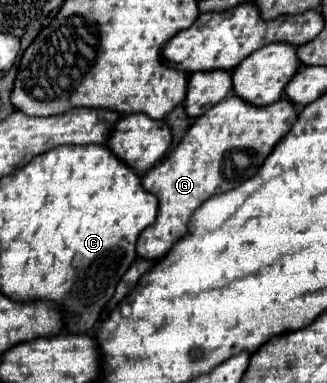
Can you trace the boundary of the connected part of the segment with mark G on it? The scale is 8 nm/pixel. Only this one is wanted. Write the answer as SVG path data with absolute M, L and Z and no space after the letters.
M228 95L208 113L198 117L178 147L142 177L142 187L158 199L160 207L156 221L138 237L138 257L152 261L162 259L186 233L192 213L212 195L226 193L250 179L260 169L272 147L290 131L296 117L298 111L286 97L268 107L252 107L238 95Z

